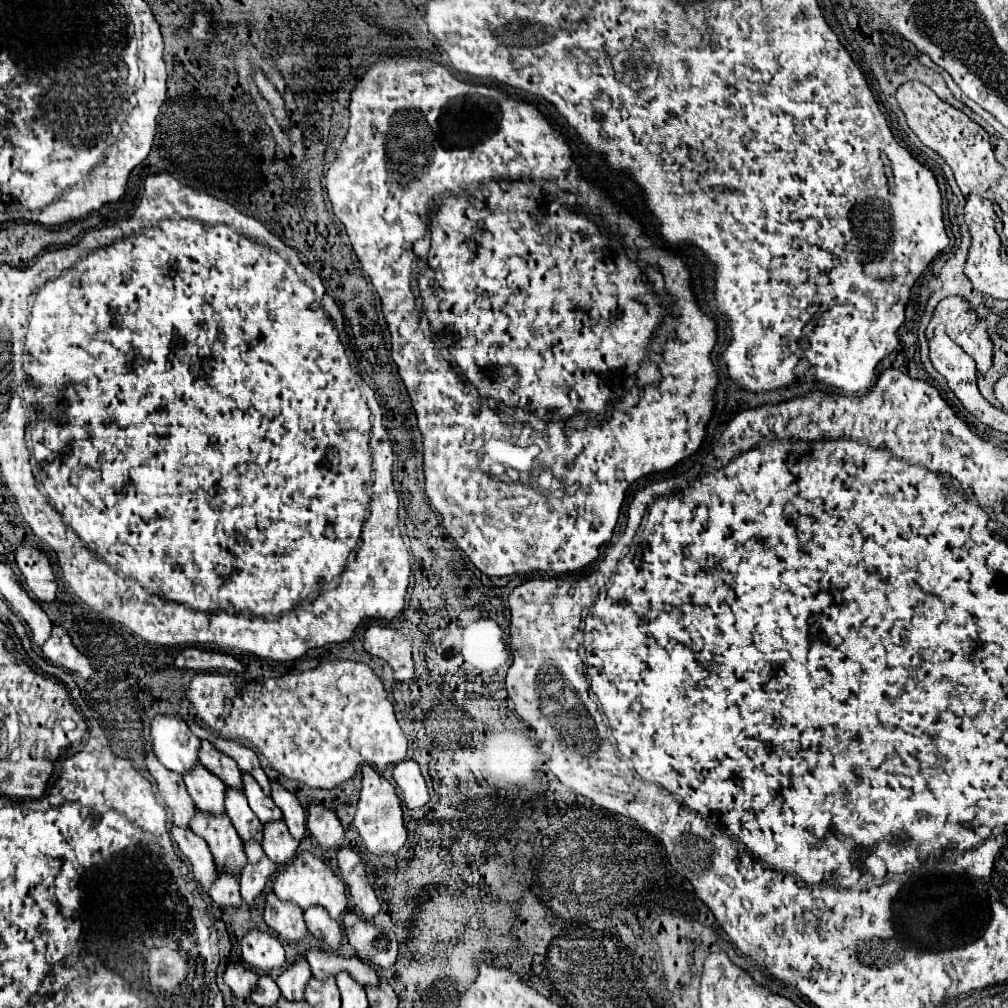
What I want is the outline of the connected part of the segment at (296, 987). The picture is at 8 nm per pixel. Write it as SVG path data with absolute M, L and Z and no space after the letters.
M299 956L299 958L295 958L295 962L291 966L287 966L281 972L281 976L277 978L277 986L281 988L281 994L287 1000L301 1000L309 978L311 978L311 970L307 966L307 960L305 960L305 956Z

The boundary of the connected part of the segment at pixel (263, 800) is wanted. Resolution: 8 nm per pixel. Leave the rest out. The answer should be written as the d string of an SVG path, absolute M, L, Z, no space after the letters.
M243 774L243 790L245 796L249 800L251 810L257 814L257 818L265 824L269 820L281 820L283 814L281 810L275 806L275 802L261 790L261 786L257 784L257 780L251 774Z

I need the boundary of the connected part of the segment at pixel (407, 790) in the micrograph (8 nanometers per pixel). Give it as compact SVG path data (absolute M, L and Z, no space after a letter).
M415 760L399 762L393 770L393 780L401 788L403 798L411 810L427 804L427 800L429 800L427 784L425 784L425 778L421 776L419 764Z

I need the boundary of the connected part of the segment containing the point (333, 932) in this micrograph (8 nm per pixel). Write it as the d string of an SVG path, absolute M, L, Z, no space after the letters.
M311 906L303 912L307 928L313 936L325 940L331 948L337 948L341 942L341 928L339 922L331 920L327 910L323 910L323 906Z

